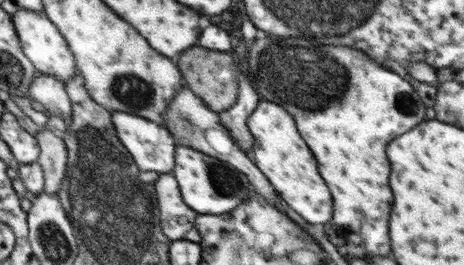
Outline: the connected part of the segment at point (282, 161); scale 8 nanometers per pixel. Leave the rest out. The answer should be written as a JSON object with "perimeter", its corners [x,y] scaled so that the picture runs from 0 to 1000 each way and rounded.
{"perimeter":[[[563,381],[554,411],[547,411],[532,445],[532,472],[547,525],[541,600],[552,630],[571,653],[571,668],[584,683],[597,728],[614,751],[614,766],[675,853],[713,834],[713,811],[718,811],[713,728],[700,683],[688,668],[679,592],[666,570],[662,540],[640,502],[640,479],[627,434],[593,389]]]}

